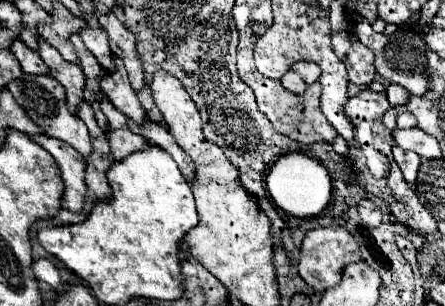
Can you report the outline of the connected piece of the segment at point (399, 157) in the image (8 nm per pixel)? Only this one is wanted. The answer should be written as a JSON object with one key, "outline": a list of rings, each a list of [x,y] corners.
{"outline":[[[394,146],[392,148],[392,154],[394,154],[394,160],[398,162],[404,178],[414,184],[416,182],[416,172],[418,172],[418,166],[420,166],[420,156],[416,152],[410,152],[410,150],[402,150],[400,146]]]}

